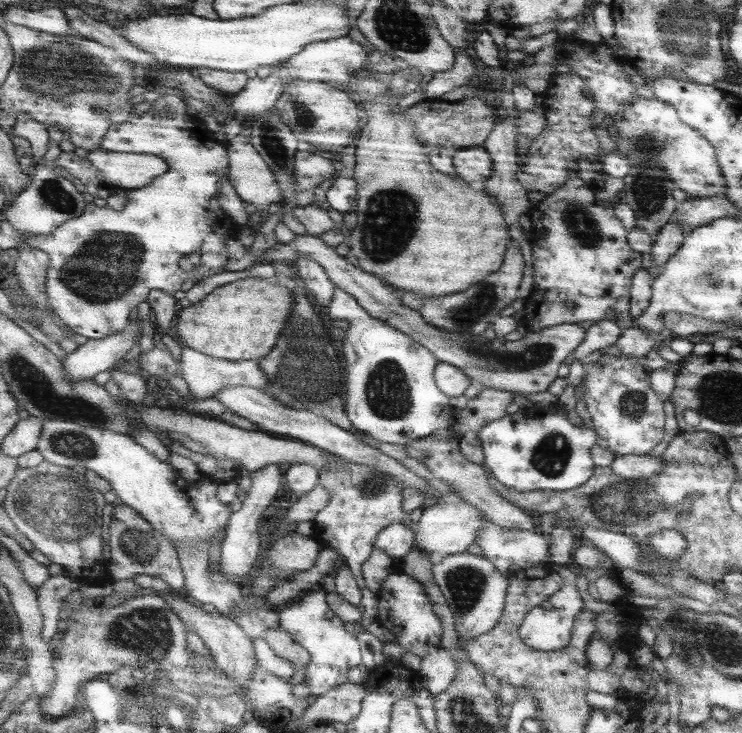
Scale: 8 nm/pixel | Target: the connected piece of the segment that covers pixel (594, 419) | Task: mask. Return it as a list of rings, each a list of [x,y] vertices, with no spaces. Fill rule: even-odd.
[[[636,321],[629,328],[624,328],[619,338],[614,342],[617,350],[621,352],[621,357],[606,357],[601,354],[600,358],[592,364],[583,365],[585,372],[584,378],[581,379],[583,386],[582,400],[585,408],[589,413],[592,431],[595,437],[605,441],[605,448],[614,454],[619,455],[645,455],[660,441],[665,438],[664,411],[662,402],[655,397],[655,393],[649,389],[648,373],[642,363],[643,358],[651,350],[651,347],[663,339],[666,333],[649,334],[642,331]]]

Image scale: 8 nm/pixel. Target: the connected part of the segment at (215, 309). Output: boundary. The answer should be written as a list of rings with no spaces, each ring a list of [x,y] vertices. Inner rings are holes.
[[[247,277],[214,290],[197,304],[180,309],[171,332],[182,346],[215,359],[259,361],[275,348],[291,306],[293,300],[287,287],[267,279]]]

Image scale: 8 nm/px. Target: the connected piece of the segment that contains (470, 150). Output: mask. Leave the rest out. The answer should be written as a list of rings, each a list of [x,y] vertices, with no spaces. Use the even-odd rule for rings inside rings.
[[[481,146],[466,147],[454,150],[451,154],[451,166],[456,176],[465,180],[473,190],[483,188],[492,173],[490,156],[485,149]]]

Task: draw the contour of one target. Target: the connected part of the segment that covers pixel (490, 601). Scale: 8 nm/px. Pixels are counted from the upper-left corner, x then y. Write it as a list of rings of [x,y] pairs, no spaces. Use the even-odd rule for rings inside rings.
[[[468,552],[455,553],[431,565],[430,571],[437,588],[454,616],[454,627],[458,634],[457,648],[465,652],[463,643],[478,634],[487,633],[500,617],[508,587],[509,572],[500,573],[481,555]]]

